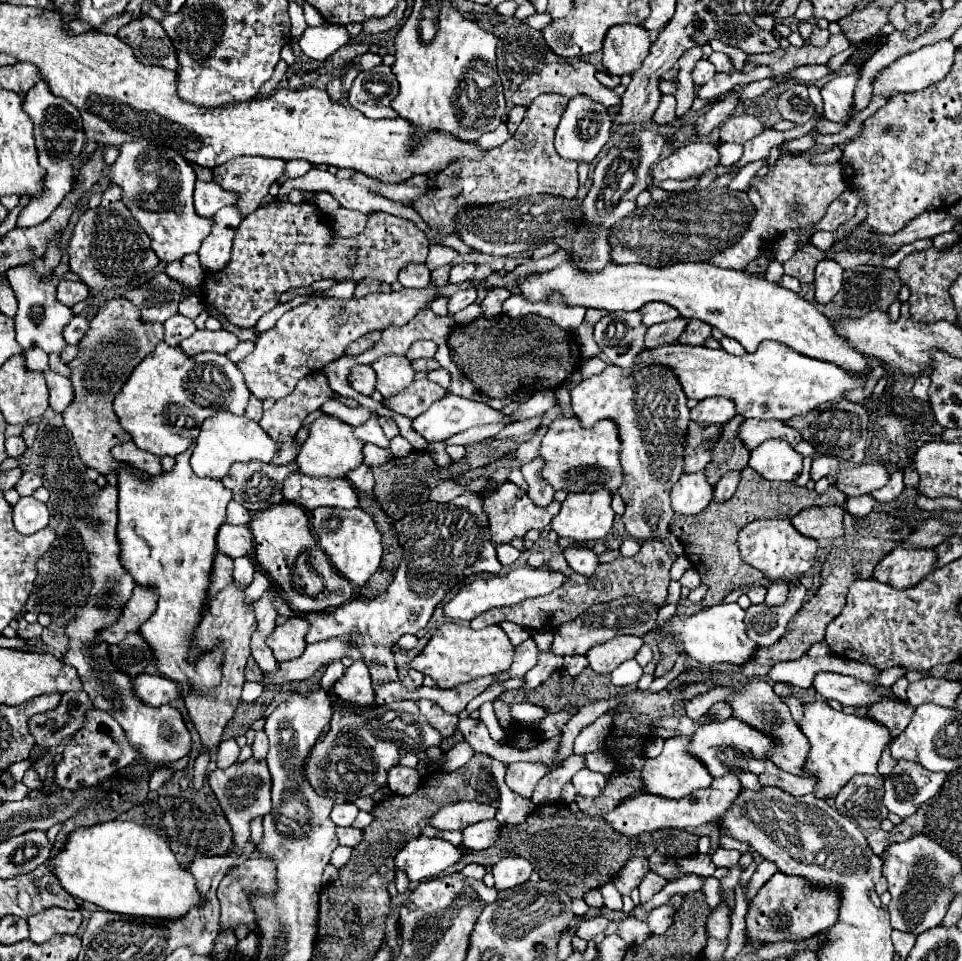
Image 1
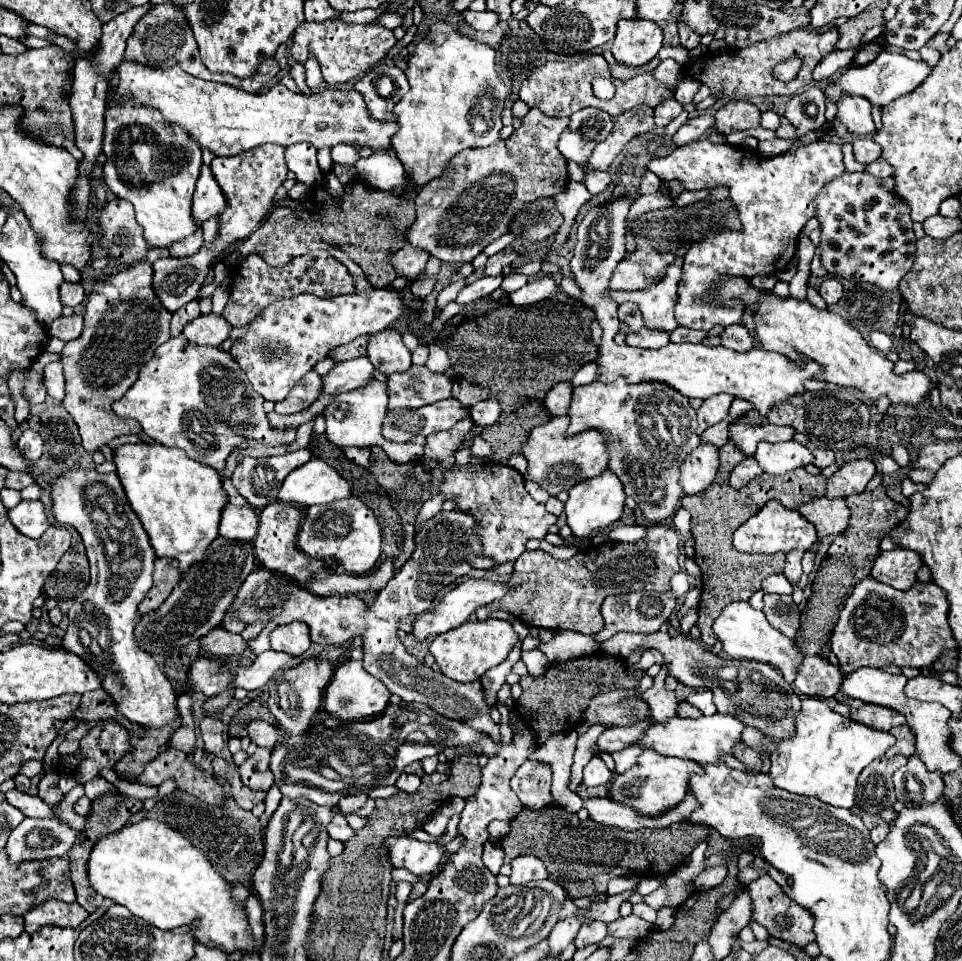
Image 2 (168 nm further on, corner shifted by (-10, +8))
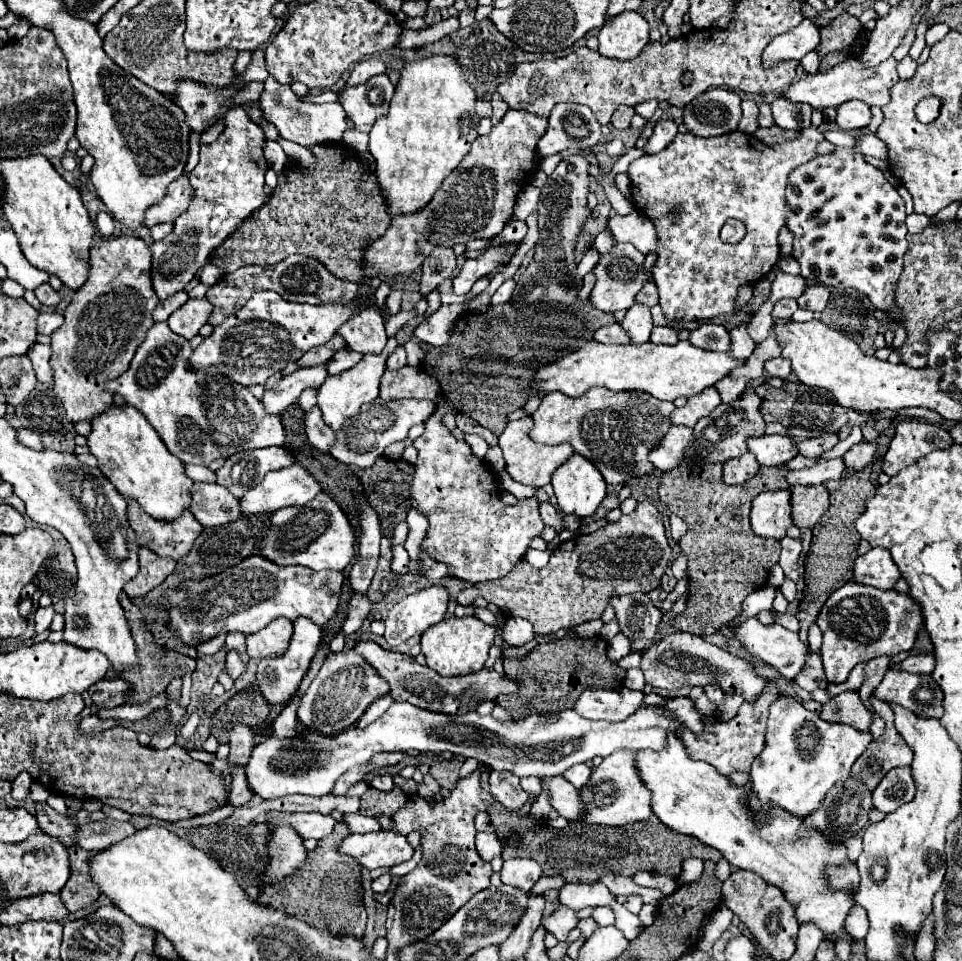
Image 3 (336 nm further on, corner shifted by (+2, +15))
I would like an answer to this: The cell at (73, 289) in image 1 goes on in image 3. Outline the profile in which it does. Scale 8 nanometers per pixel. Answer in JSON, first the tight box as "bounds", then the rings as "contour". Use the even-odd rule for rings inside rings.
{"bounds":[33,283,59,307],"contour":[[[49,283],[37,287],[33,293],[35,293],[35,297],[41,301],[41,305],[51,305],[51,307],[55,307],[55,305],[59,303],[59,293],[53,291]]]}

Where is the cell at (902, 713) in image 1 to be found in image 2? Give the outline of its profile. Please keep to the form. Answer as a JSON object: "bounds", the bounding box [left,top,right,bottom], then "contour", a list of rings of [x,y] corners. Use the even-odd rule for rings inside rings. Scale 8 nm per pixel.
{"bounds":[849,704,905,730],"contour":[[[863,704],[861,708],[853,710],[849,718],[865,726],[873,726],[877,730],[891,730],[893,726],[905,724],[905,716],[901,716],[901,712],[893,712],[891,708],[875,704]]]}

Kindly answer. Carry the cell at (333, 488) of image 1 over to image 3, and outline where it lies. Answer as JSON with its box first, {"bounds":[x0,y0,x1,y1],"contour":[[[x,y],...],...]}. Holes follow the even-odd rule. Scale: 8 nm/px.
{"bounds":[239,465,321,517],"contour":[[[291,465],[265,475],[259,485],[239,499],[239,509],[243,517],[271,515],[283,507],[305,505],[317,493],[321,493],[321,485],[307,473],[307,469]]]}

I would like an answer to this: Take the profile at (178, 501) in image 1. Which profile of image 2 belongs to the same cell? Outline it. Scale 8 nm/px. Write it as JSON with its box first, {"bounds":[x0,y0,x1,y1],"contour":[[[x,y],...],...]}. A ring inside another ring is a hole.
{"bounds":[115,442,229,576],"contour":[[[155,442],[119,446],[115,450],[115,466],[117,466],[117,476],[131,502],[131,508],[149,534],[155,556],[177,560],[179,574],[185,576],[185,572],[189,572],[189,568],[193,568],[193,564],[197,564],[197,560],[201,560],[201,556],[205,556],[209,542],[213,542],[219,536],[217,528],[221,522],[221,512],[223,512],[225,504],[229,502],[229,496],[223,490],[217,470],[209,468],[207,464],[193,462],[191,458],[185,456],[183,450],[167,448],[167,446],[161,446]]]}

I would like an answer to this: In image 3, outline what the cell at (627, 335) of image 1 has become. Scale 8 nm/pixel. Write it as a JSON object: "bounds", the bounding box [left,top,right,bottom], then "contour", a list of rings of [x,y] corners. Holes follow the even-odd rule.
{"bounds":[591,243,647,313],"contour":[[[615,243],[615,247],[603,255],[597,265],[593,267],[593,275],[595,275],[595,287],[591,291],[591,305],[599,311],[607,311],[607,313],[615,313],[619,309],[629,309],[635,303],[635,295],[641,291],[641,287],[647,283],[647,275],[645,275],[645,267],[643,267],[645,255],[631,243]]]}

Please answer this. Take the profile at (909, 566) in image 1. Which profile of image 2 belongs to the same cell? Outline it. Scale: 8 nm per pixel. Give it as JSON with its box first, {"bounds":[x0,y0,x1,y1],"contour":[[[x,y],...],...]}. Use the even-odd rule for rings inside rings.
{"bounds":[871,548,923,590],"contour":[[[895,548],[877,556],[871,576],[893,588],[909,590],[917,582],[917,570],[921,566],[923,560],[919,554],[911,552],[909,548]]]}

